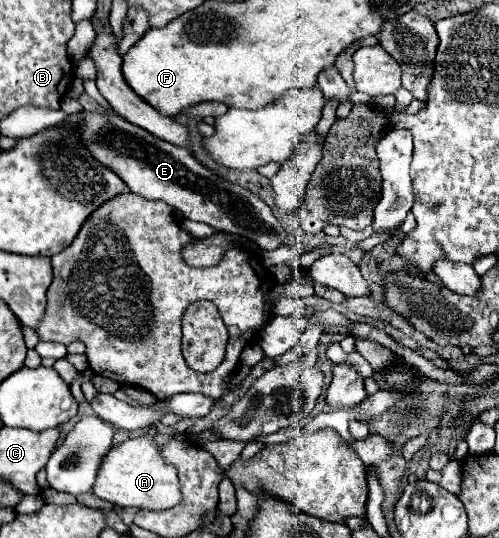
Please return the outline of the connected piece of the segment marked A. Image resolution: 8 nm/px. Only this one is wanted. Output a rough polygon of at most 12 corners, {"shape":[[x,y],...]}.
{"shape":[[152,434],[104,456],[92,492],[154,512],[182,502]]}

